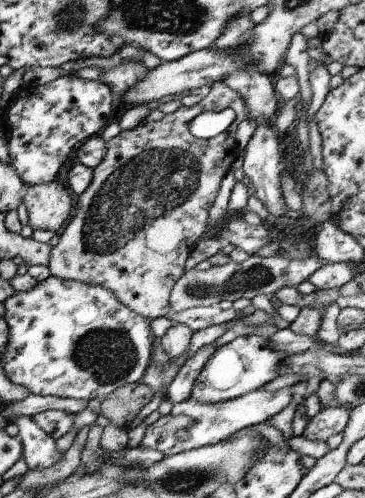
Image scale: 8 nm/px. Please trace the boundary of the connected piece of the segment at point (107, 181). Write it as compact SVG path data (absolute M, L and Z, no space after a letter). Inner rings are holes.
M216 81L198 104L182 106L157 122L144 122L136 128L120 131L104 142L105 155L92 170L87 188L74 196L75 214L67 222L57 245L50 250L46 265L50 275L59 280L75 280L107 288L120 304L148 320L165 317L171 311L168 305L170 290L184 273L183 266L190 250L207 231L208 209L217 195L219 183L238 156L234 135L237 125L243 120L247 120L247 110L239 94ZM225 108L235 114L226 131L208 140L194 138L188 132L189 122L195 116Z

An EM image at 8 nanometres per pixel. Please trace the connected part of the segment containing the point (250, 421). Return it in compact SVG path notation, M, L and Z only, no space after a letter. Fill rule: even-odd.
M290 388L278 389L274 392L255 390L231 400L216 403L204 403L188 397L184 401L172 405L167 415L159 417L145 427L139 446L158 450L167 457L215 444L218 441L223 441L235 431L263 422L283 410L290 400L289 390Z

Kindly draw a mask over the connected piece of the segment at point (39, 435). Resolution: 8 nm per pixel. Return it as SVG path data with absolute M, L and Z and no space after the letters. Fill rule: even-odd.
M15 415L8 423L17 428L16 437L23 452L21 457L28 470L43 470L61 460L63 453L57 450L54 441L47 435L31 417Z

